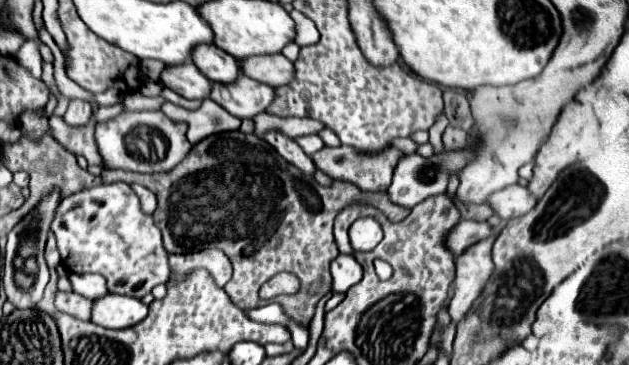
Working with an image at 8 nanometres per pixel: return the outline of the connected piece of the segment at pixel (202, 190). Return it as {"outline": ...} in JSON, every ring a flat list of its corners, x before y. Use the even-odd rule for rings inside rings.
{"outline":[[223,132,209,136,193,146,189,156,177,164,171,172,161,174,135,174,125,170,109,170,101,172,103,182,127,182,141,184,157,194,159,206,153,212,155,224,163,234,163,246,169,254,187,254,199,252,203,248,219,248,223,250,233,264,233,278,227,282,227,296,243,310,253,310,269,304,271,300,259,298,259,288,265,280,273,278,277,272,291,272,299,278,299,292,293,296,275,298,277,304,297,322,309,324,317,302,331,290,331,262,339,256,337,242,333,238,333,220,339,210,353,202,365,202,367,192,351,182,335,180,333,186,321,186,309,176,303,176,297,168,291,168,287,160,283,160,277,152,273,152,271,144,255,134]]}

